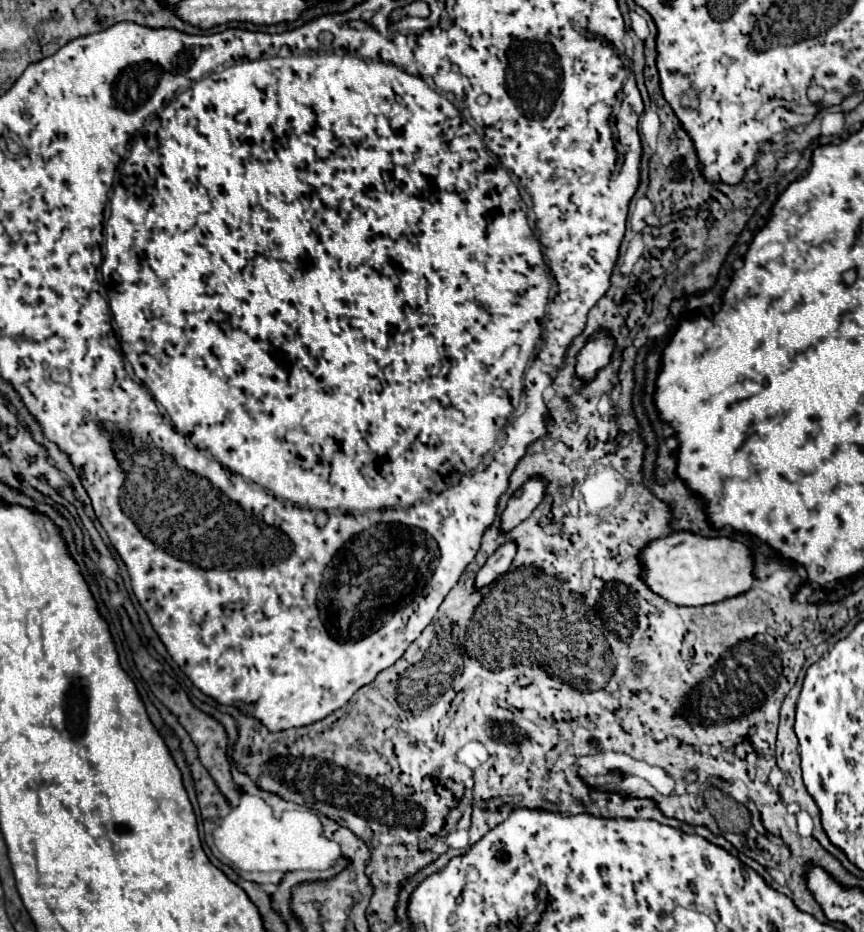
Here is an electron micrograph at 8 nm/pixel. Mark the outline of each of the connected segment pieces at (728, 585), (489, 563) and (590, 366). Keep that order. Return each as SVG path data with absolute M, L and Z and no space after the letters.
M672 532L660 540L650 542L640 560L644 564L644 580L646 584L668 602L676 606L704 606L716 604L724 598L734 598L744 594L756 582L754 570L754 556L738 540L718 536L718 538L704 538L700 534L688 532Z
M508 540L502 546L498 546L496 552L486 560L486 564L482 566L482 570L478 572L478 576L476 576L476 588L492 584L504 572L508 572L510 564L514 560L514 554L516 554L516 542L514 540Z
M598 334L594 340L590 340L578 354L576 364L576 376L590 382L600 368L604 368L610 362L614 348L614 340L606 334Z

